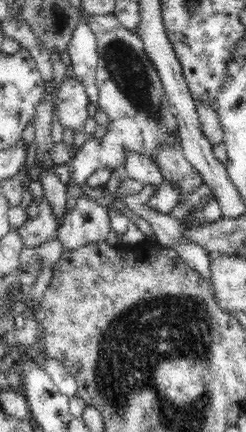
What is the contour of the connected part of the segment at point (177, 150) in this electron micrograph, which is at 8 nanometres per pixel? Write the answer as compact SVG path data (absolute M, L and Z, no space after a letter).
M178 129L174 133L174 138L176 138L175 145L160 145L152 161L160 168L165 181L177 185L180 188L181 197L184 197L186 193L194 193L203 184L203 181L202 176L196 173L194 166L183 154Z

